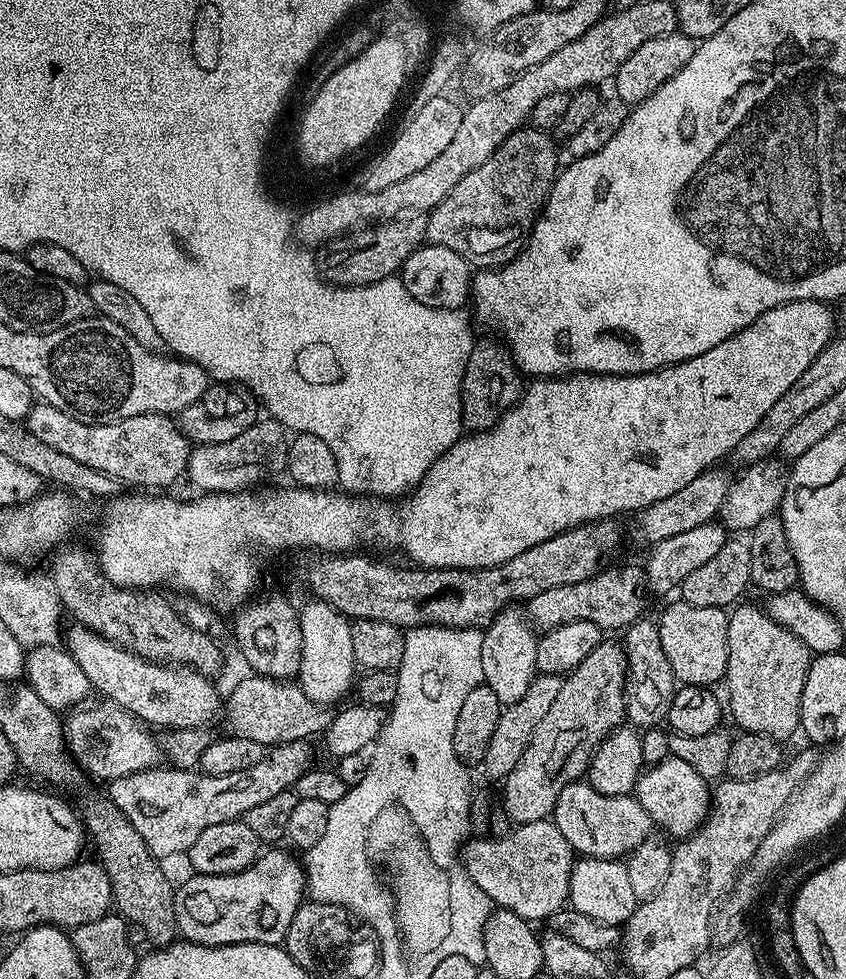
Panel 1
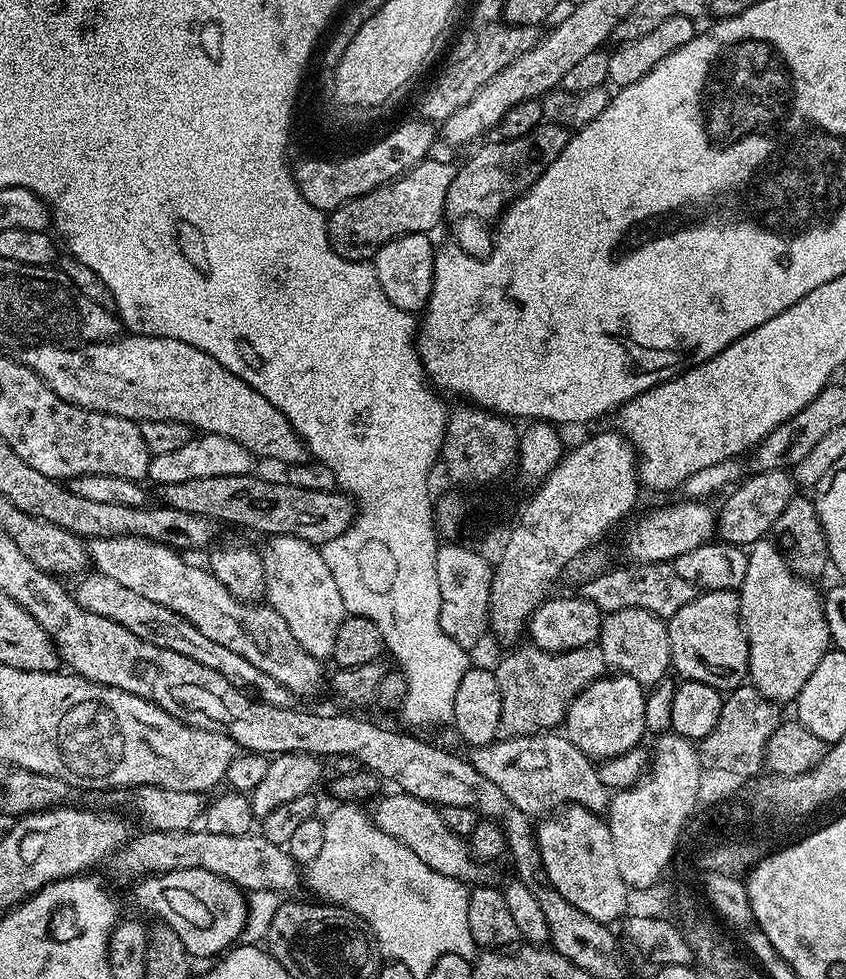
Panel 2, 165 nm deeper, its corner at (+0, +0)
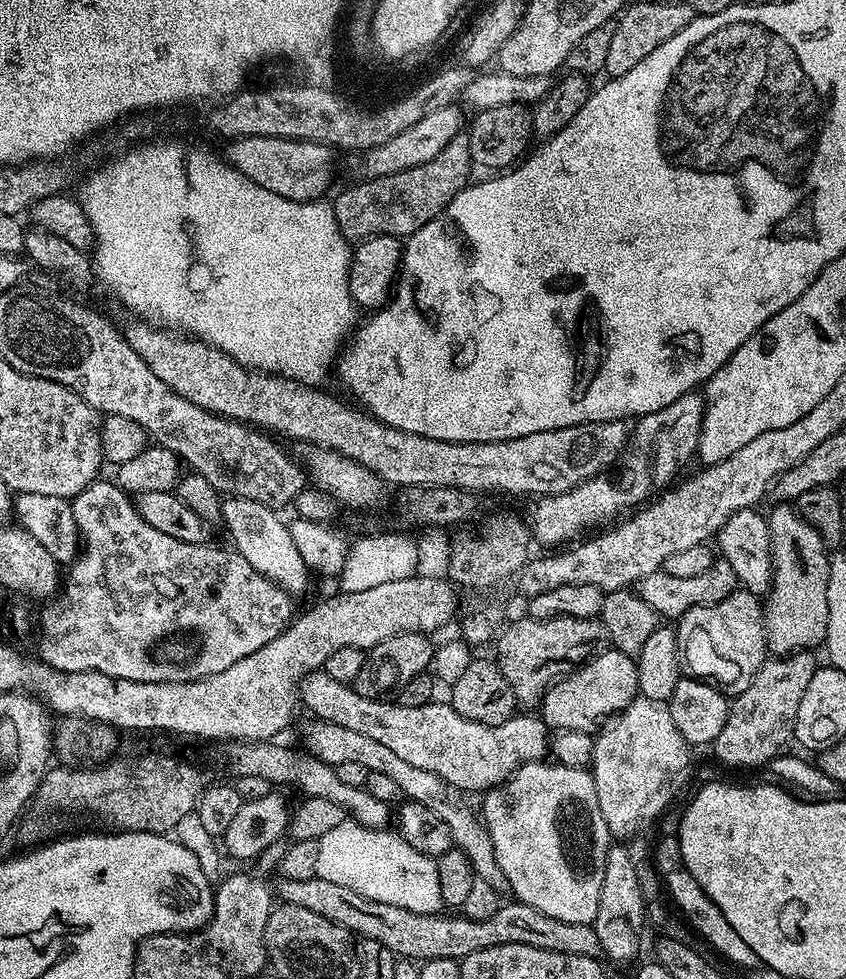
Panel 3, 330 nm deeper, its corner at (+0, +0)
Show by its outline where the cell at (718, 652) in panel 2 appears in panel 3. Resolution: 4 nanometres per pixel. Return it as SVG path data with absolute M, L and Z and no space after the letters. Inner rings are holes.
M747 590L734 591L722 598L722 602L714 602L714 606L694 606L686 610L675 630L683 667L687 671L689 668L693 677L717 686L750 686L754 674L769 655L761 597Z

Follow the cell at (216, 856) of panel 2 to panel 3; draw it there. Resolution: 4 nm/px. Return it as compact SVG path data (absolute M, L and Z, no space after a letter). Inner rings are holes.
M318 875L306 878L306 882L285 878L279 882L281 884L275 885L274 892L283 903L311 910L313 914L318 914L318 918L326 918L350 930L353 937L382 942L382 946L386 946L386 950L390 950L393 956L413 962L438 958L459 962L465 956L474 954L474 950L490 950L490 946L507 944L538 946L538 950L554 950L579 956L601 955L600 943L592 924L558 922L558 918L550 918L550 914L542 914L542 910L534 910L534 906L529 904L501 903L490 918L482 920L472 920L463 914L426 916L402 910L402 906L390 906L390 902L374 902L374 898L362 898L362 894L357 894L355 890L326 882L326 878Z

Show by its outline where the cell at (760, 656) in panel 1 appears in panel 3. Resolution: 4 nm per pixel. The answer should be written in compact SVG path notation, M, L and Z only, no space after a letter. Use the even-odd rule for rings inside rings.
M788 502L775 505L773 512L767 513L770 542L772 543L772 587L763 601L764 635L768 638L768 651L777 657L789 656L791 652L803 652L823 645L828 625L828 607L826 606L826 582L828 581L829 549L818 530L806 522Z

